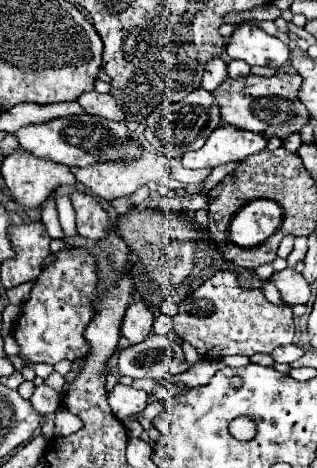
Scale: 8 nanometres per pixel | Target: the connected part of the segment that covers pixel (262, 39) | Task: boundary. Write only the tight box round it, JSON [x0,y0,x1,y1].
[227,23,291,69]

